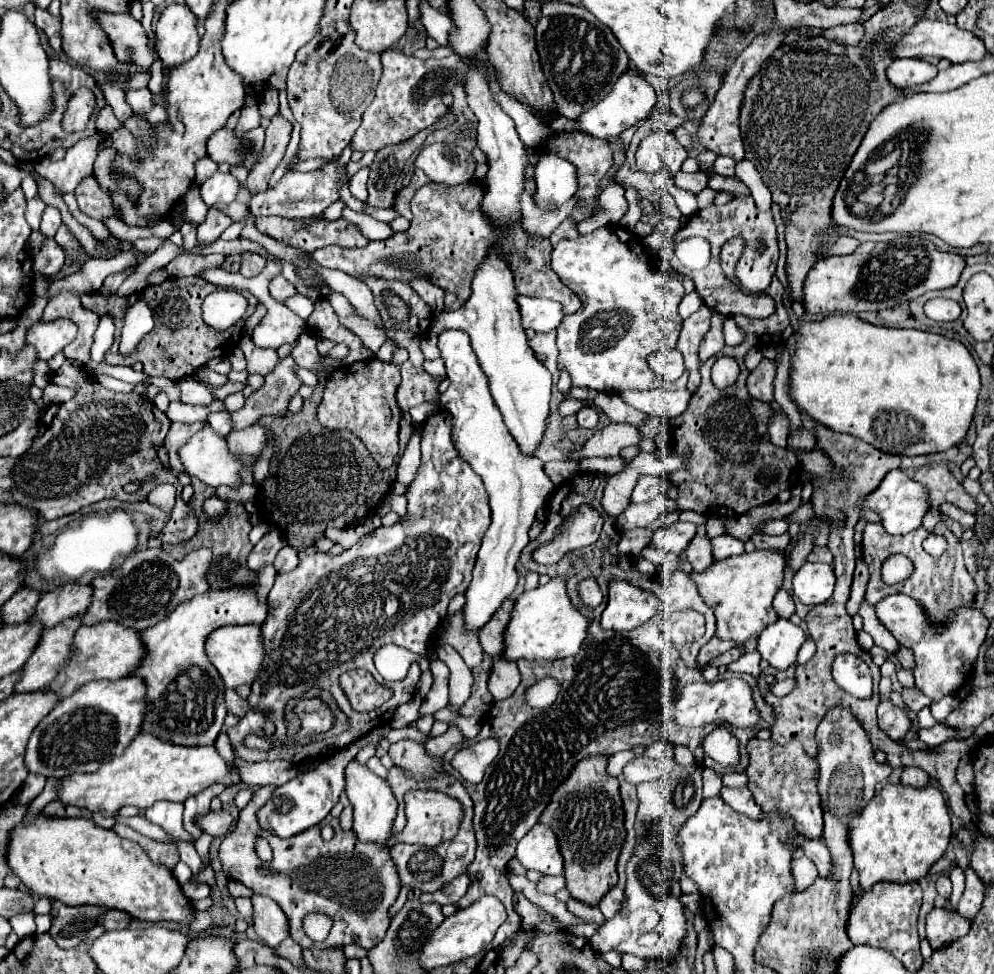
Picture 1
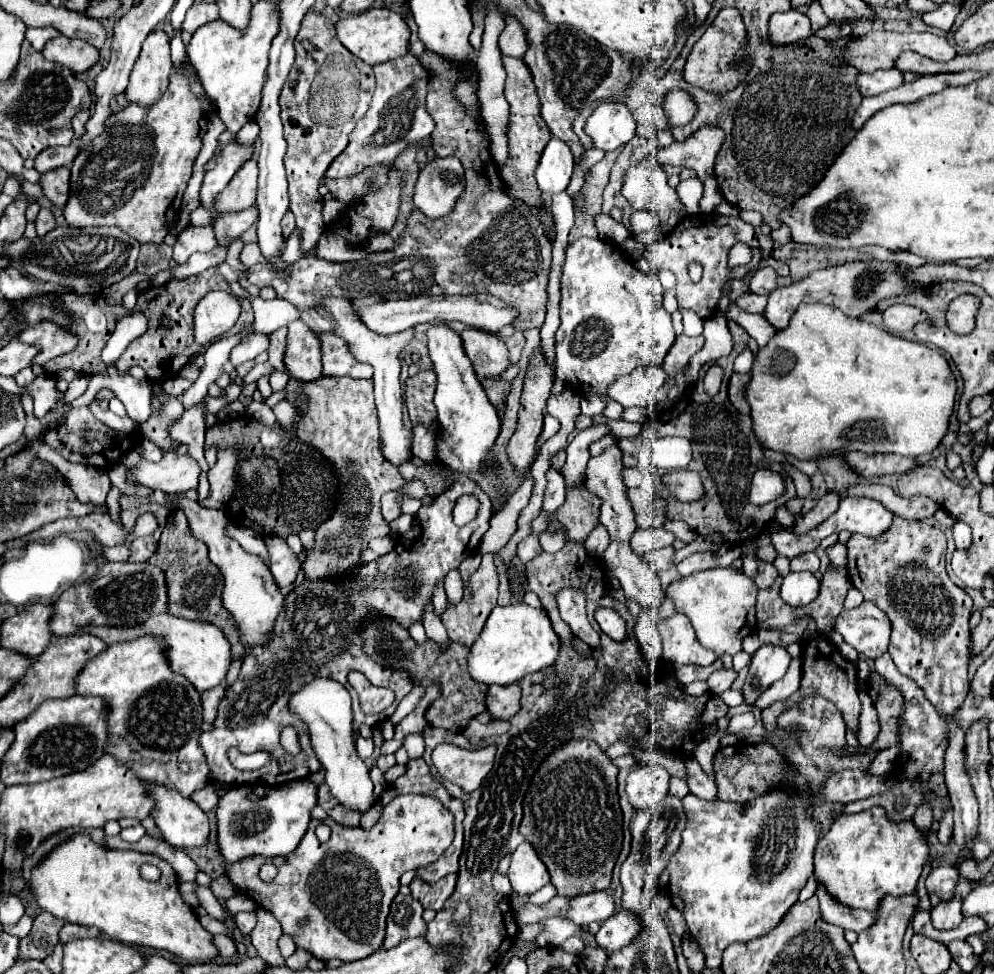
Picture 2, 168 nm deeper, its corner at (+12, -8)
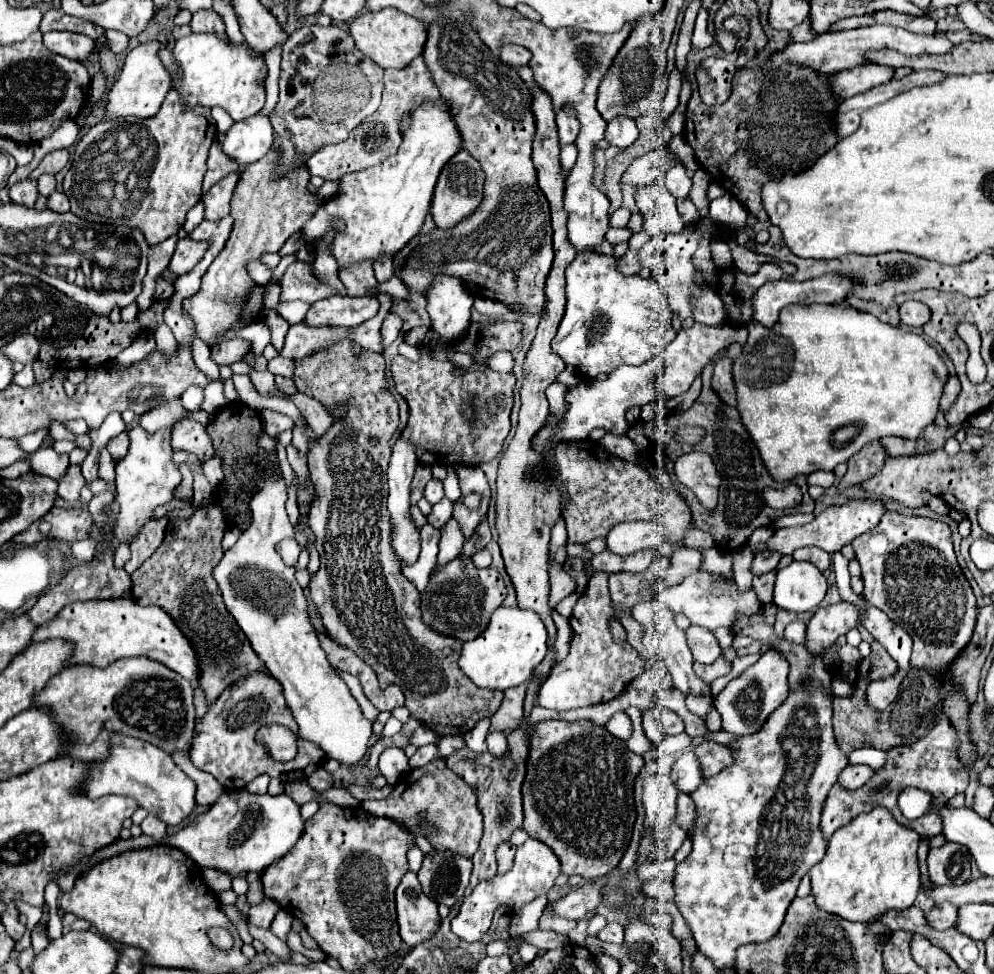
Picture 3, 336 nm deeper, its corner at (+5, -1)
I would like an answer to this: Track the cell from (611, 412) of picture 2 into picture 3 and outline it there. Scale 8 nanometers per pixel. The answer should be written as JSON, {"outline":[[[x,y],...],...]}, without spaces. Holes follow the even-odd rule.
{"outline":[[[579,253],[575,261],[567,267],[567,307],[559,331],[553,339],[555,353],[581,375],[595,379],[599,373],[611,373],[623,363],[641,365],[661,353],[677,335],[671,323],[671,309],[667,295],[661,291],[657,281],[651,277],[643,279],[639,275],[625,277],[619,271],[619,257],[597,253]]]}

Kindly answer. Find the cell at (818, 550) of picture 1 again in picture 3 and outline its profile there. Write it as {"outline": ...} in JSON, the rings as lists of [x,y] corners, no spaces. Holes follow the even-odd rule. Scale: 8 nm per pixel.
{"outline":[[[801,547],[793,553],[795,561],[811,561],[819,571],[825,571],[831,565],[831,555],[817,547]]]}

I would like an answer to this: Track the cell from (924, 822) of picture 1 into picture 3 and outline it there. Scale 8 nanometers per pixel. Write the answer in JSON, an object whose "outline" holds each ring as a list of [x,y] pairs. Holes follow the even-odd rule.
{"outline":[[[877,805],[869,813],[857,815],[853,823],[833,833],[825,859],[809,871],[817,905],[843,919],[861,923],[873,921],[887,909],[911,907],[921,889],[917,847],[917,833],[897,823],[885,807]]]}

